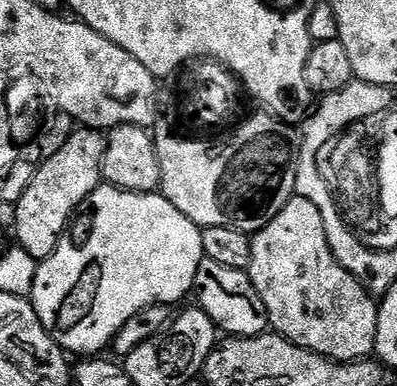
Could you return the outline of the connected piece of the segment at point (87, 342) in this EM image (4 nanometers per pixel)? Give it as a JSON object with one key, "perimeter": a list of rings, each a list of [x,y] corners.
{"perimeter":[[[100,187],[92,191],[90,205],[91,230],[87,238],[80,245],[60,240],[55,253],[38,262],[29,298],[45,331],[71,355],[102,354],[103,348],[114,342],[117,331],[121,331],[133,315],[154,305],[172,307],[177,304],[186,293],[188,296],[194,290],[197,267],[201,267],[205,259],[201,243],[203,229],[177,211],[162,192],[127,193],[124,189]]]}

